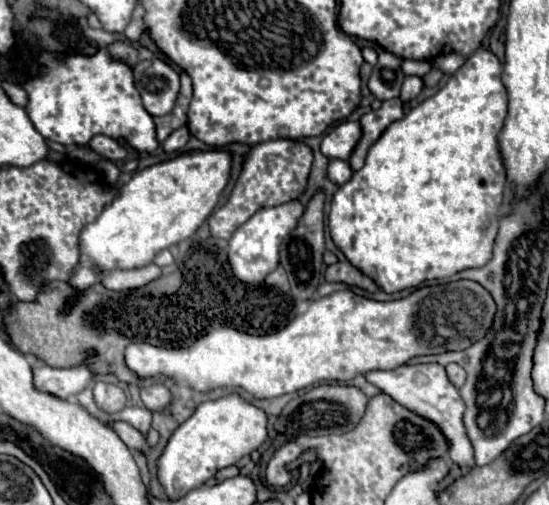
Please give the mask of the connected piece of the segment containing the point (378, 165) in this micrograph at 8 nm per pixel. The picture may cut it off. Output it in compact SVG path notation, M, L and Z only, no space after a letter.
M486 48L476 50L434 96L386 128L368 150L364 168L354 172L334 194L328 214L334 244L384 292L416 288L424 280L448 278L468 268L480 268L490 260L498 234L498 210L508 184L496 140L508 106L500 74L500 60Z

